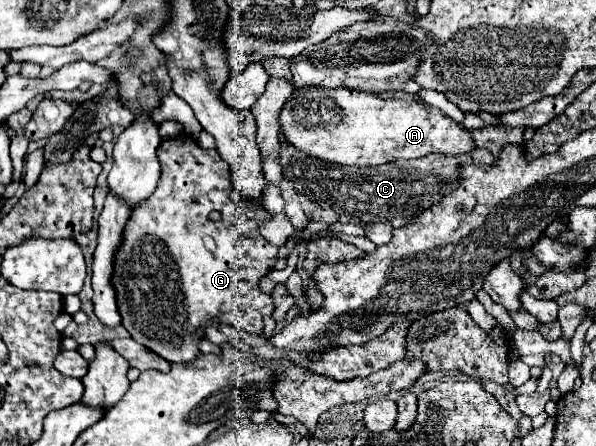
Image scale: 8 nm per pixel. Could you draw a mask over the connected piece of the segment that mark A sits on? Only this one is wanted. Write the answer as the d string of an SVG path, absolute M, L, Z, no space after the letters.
M295 88L285 102L279 122L285 138L299 150L345 166L381 166L399 158L427 154L459 156L475 148L471 134L439 108L417 100L379 98L351 88Z

